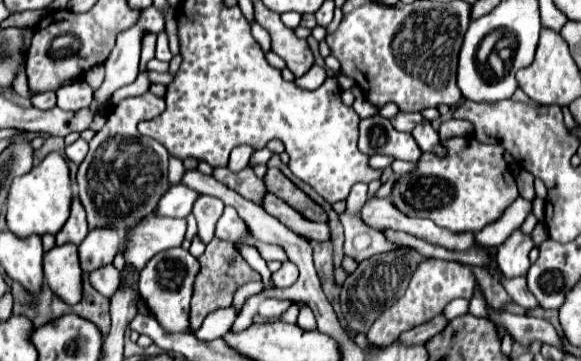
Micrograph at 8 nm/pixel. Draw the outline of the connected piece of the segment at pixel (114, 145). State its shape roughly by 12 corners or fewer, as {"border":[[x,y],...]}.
{"border":[[120,101],[78,169],[90,229],[124,231],[168,189],[168,151],[136,125],[164,111]]}

